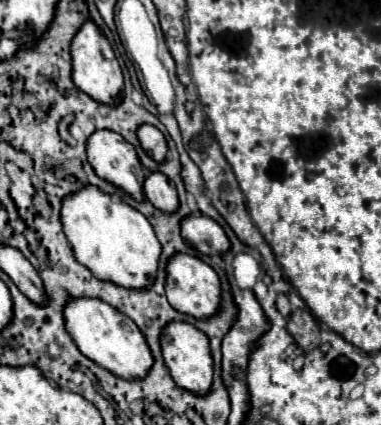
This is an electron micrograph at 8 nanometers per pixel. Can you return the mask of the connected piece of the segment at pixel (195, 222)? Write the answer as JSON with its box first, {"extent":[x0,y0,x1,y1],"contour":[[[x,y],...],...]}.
{"extent":[181,213,229,255],"contour":[[[191,213],[185,219],[181,219],[181,235],[197,251],[207,255],[229,249],[229,239],[221,229],[221,225],[203,213],[197,213],[197,215]]]}

